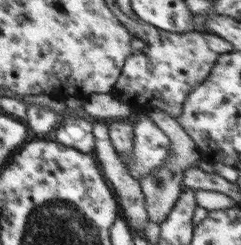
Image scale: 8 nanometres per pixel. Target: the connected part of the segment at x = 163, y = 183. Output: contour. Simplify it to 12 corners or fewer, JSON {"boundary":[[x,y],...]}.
{"boundary":[[175,117],[152,120],[171,141],[173,156],[141,181],[149,220],[167,220],[186,170],[200,159]]}

